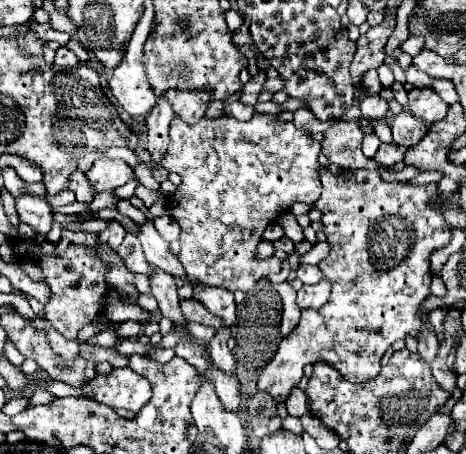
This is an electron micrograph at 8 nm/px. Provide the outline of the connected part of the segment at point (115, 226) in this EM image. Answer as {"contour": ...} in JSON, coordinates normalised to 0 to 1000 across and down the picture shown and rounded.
{"contour":[[[238,487],[238,496],[234,496],[234,500],[230,500],[221,513],[212,513],[212,526],[208,526],[208,531],[234,535],[234,540],[238,540],[238,531],[242,531],[242,548],[251,548],[251,544],[260,540],[264,522],[268,522],[268,504],[260,500],[260,491]]]}

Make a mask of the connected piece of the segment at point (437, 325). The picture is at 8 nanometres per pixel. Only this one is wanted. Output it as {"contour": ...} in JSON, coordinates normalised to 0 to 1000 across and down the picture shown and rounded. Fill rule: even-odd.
{"contour":[[[951,672],[946,676],[938,676],[918,692],[918,705],[929,716],[938,733],[942,756],[951,753],[953,747],[953,705],[959,696],[959,678],[961,674]]]}

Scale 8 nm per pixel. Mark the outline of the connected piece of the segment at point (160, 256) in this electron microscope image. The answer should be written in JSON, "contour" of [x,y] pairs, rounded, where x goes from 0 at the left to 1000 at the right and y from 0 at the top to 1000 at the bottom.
{"contour":[[[311,487],[311,491],[294,491],[294,526],[303,531],[307,540],[307,557],[311,557],[311,570],[367,601],[367,606],[384,606],[384,610],[397,610],[397,597],[393,597],[393,584],[380,575],[376,562],[363,557],[363,535],[333,509],[328,500],[328,487]]]}

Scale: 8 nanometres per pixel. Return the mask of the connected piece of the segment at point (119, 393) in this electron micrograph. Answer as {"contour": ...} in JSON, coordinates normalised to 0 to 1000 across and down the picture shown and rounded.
{"contour":[[[281,808],[242,813],[234,826],[204,830],[178,857],[204,883],[217,883],[234,896],[268,896],[290,910],[324,879],[320,839],[281,817]]]}

